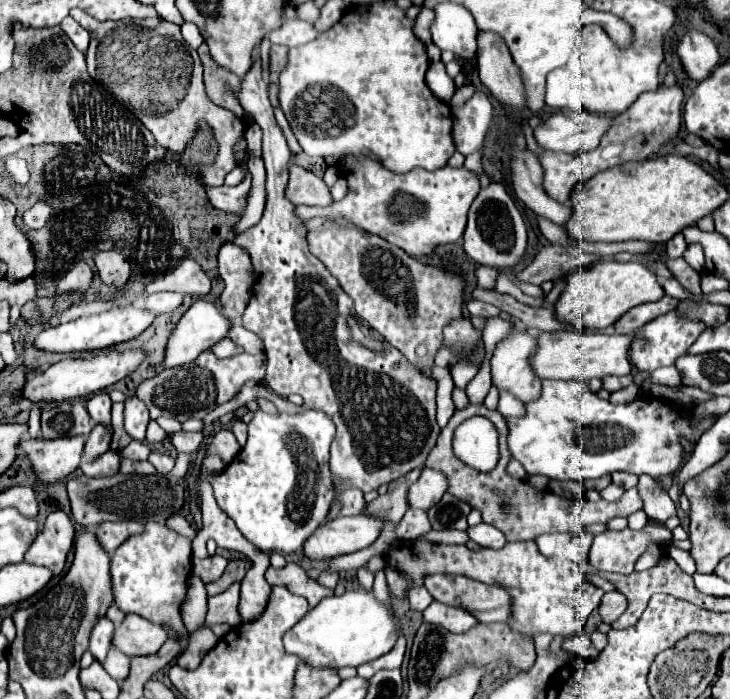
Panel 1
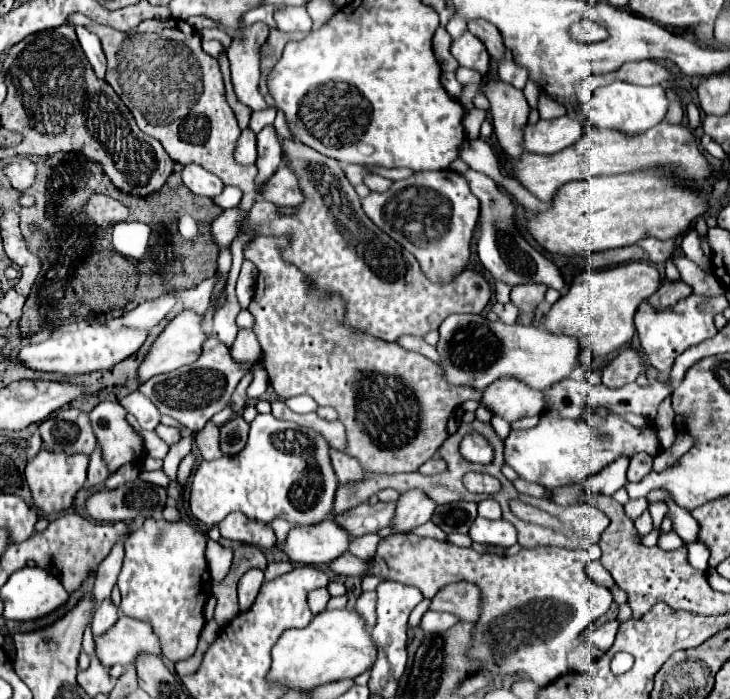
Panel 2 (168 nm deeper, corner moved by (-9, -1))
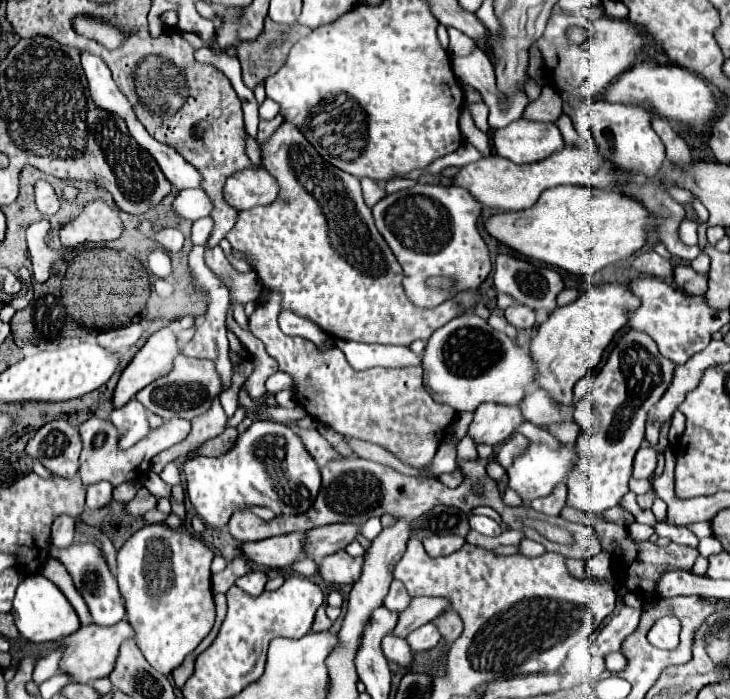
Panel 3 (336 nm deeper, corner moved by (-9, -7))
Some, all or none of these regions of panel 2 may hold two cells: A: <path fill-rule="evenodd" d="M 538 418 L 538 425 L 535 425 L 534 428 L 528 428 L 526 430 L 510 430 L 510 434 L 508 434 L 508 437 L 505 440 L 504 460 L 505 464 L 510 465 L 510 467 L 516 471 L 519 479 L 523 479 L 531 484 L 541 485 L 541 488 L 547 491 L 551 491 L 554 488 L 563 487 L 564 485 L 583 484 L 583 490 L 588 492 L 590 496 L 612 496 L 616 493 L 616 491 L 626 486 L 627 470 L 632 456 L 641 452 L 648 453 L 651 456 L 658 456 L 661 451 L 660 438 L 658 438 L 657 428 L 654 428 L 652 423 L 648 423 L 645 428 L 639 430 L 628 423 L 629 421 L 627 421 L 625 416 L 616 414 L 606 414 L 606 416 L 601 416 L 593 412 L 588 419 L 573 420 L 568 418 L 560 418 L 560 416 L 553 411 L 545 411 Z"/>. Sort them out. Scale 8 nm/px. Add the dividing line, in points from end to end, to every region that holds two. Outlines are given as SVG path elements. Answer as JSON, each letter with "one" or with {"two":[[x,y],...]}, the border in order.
{"A":{"two":[[630,457],[626,453],[615,457],[591,474],[583,483]]}}

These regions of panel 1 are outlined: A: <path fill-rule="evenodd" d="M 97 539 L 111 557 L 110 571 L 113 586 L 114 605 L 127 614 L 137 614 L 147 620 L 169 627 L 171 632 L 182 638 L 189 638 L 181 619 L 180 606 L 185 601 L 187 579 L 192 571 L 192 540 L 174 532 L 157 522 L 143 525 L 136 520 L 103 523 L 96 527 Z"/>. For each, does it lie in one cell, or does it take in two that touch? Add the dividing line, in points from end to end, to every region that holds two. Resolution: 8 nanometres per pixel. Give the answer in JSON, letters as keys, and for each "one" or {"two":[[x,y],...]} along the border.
{"A":{"two":[[144,525],[141,533],[130,535],[112,554]]}}

